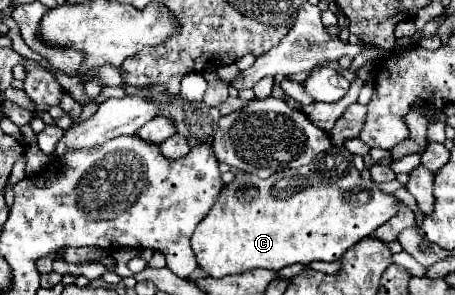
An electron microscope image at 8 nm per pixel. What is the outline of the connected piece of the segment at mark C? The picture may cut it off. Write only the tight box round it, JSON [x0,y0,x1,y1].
[192,148,402,278]

